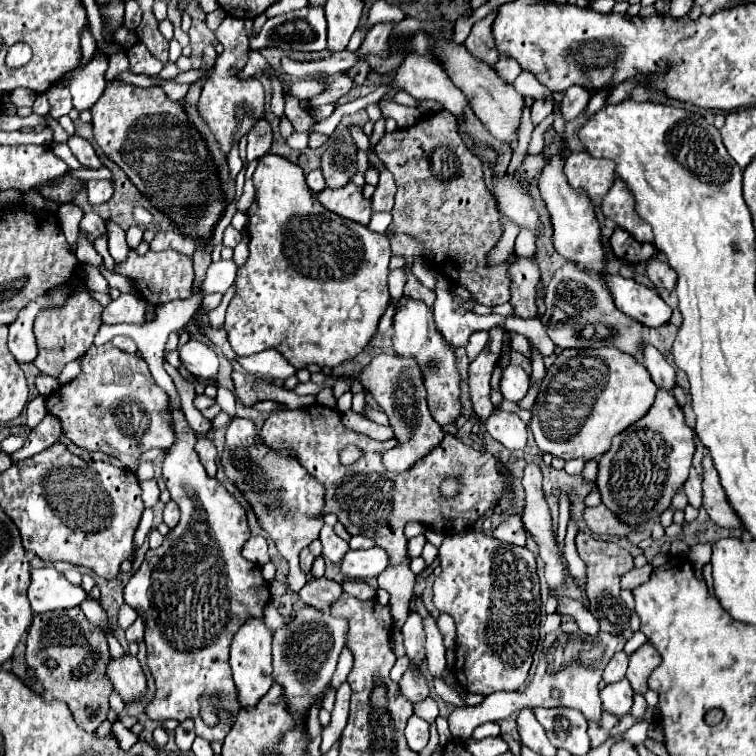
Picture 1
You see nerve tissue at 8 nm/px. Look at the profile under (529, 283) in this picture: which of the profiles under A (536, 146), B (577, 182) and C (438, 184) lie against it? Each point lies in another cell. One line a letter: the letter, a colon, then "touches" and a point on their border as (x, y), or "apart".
A: apart
B: apart
C: touches (510, 278)

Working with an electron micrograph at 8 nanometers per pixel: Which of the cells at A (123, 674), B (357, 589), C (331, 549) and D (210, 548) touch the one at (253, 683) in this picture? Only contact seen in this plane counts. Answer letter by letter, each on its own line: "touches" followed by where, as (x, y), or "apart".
A: apart
B: apart
C: apart
D: touches (231, 667)

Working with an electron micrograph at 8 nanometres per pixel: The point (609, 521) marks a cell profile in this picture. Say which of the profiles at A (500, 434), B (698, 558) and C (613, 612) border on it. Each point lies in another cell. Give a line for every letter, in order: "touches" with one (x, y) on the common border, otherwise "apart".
A: apart
B: apart
C: touches (596, 536)

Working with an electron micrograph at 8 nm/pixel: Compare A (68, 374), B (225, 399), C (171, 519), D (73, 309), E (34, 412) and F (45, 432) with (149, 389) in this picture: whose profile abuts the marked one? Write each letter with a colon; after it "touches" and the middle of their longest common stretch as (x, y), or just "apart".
A: touches (75, 377)
B: apart
C: apart
D: touches (86, 350)
E: touches (45, 405)
F: touches (58, 419)

